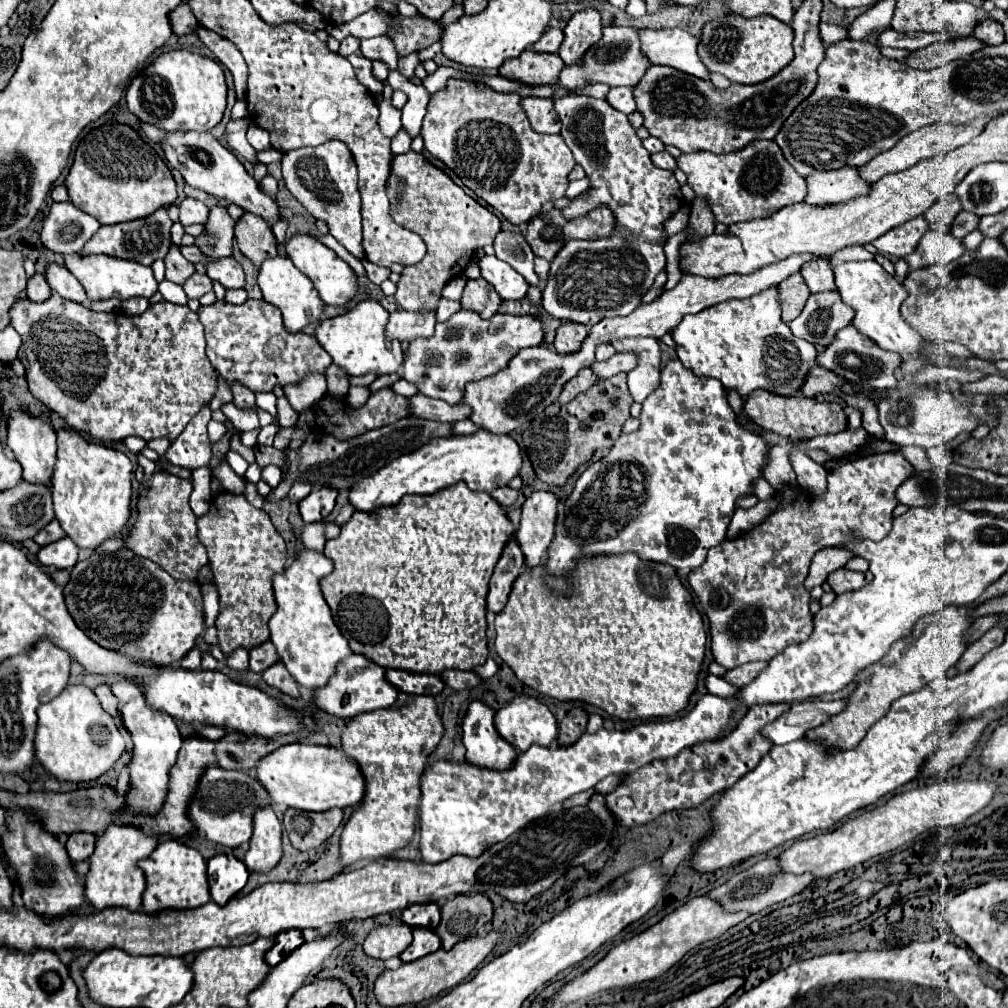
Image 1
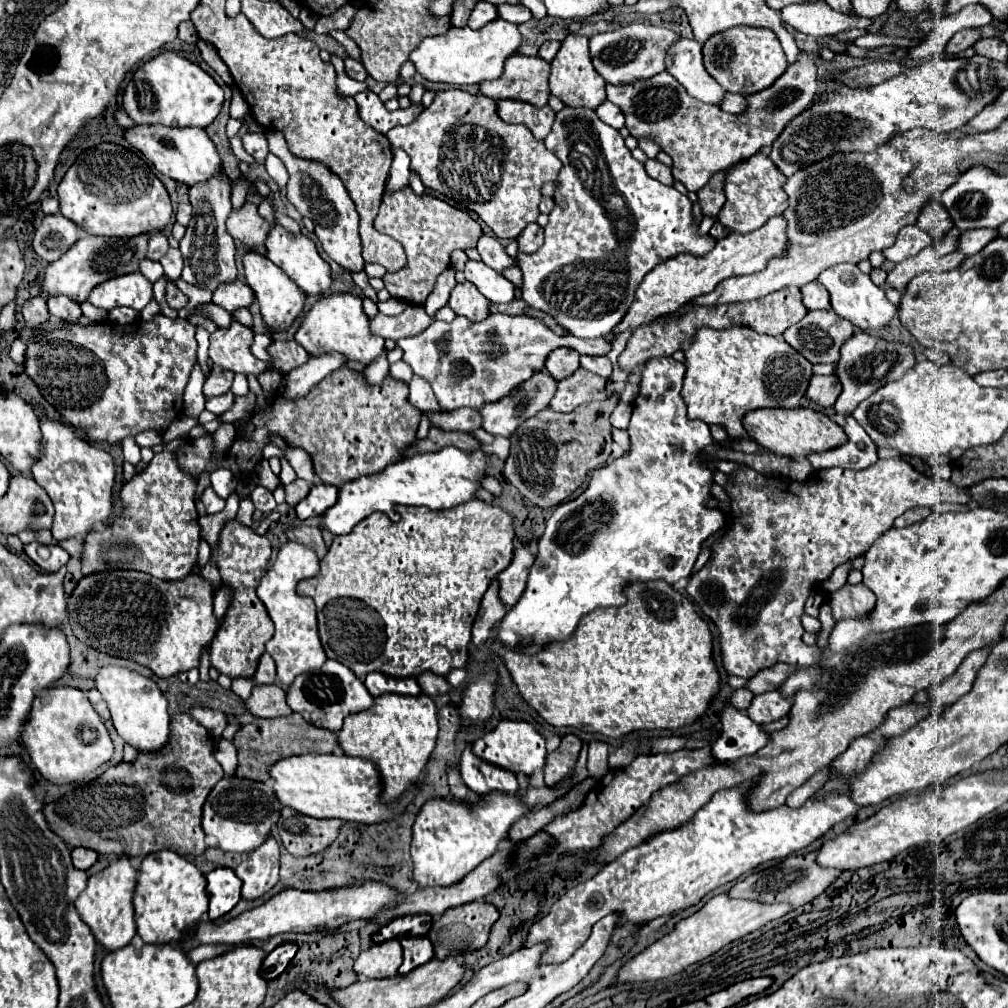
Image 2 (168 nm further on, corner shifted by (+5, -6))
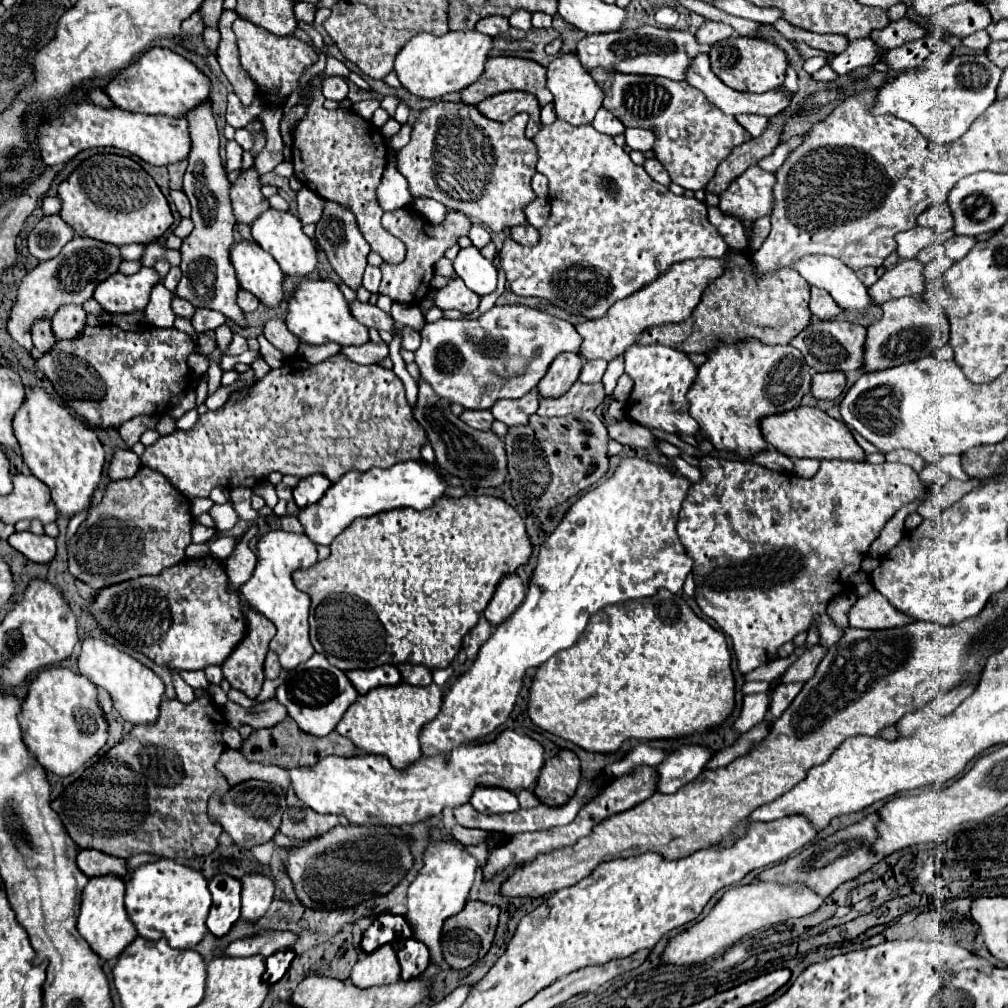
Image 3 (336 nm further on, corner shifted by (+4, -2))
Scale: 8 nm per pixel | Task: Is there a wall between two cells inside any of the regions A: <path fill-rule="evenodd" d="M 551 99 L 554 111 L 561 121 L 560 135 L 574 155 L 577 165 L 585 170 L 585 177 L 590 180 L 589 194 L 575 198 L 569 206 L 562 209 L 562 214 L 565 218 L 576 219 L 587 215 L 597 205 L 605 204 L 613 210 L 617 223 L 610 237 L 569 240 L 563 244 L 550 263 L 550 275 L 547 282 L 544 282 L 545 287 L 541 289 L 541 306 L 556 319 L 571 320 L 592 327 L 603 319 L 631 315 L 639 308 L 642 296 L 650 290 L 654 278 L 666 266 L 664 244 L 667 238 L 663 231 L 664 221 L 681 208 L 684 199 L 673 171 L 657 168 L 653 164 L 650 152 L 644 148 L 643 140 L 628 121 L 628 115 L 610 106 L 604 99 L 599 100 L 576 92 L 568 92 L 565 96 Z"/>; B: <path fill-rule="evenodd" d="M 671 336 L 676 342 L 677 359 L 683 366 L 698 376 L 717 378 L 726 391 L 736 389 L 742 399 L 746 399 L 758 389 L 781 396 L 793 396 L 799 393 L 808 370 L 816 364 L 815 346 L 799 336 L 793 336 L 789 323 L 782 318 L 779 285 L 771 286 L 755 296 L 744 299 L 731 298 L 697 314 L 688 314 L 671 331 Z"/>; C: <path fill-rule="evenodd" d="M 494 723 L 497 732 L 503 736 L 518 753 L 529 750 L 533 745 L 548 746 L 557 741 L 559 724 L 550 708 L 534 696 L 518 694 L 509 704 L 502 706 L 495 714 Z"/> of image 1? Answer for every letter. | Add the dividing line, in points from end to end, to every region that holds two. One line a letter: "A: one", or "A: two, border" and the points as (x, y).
A: one
B: one
C: one

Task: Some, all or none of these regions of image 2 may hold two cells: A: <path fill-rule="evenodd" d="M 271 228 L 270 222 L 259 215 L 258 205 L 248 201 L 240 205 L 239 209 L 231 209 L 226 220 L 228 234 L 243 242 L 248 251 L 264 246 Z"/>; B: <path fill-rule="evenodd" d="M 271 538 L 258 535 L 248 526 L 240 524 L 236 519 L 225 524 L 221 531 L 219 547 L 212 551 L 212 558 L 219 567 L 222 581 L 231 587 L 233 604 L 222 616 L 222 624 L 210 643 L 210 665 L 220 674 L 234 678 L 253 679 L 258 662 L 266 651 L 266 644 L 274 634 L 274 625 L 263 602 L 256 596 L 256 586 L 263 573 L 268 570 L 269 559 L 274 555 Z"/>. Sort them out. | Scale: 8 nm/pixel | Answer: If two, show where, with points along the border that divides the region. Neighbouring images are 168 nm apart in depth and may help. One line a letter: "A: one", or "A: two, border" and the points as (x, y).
A: one
B: one

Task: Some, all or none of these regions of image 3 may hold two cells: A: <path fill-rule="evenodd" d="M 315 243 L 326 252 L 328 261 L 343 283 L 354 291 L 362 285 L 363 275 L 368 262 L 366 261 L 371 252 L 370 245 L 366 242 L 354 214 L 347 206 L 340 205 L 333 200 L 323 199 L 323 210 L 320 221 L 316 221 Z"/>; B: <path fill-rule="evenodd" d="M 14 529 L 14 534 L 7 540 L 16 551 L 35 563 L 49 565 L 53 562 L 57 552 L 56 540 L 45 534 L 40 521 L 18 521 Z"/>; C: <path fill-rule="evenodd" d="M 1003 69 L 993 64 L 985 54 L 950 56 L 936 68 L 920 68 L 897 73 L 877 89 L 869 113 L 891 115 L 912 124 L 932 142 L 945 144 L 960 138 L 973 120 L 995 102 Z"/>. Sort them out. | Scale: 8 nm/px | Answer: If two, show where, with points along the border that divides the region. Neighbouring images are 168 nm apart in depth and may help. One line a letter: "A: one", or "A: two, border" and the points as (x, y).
A: one
B: two, border (15, 531), (31, 531), (40, 535), (44, 534)
C: one

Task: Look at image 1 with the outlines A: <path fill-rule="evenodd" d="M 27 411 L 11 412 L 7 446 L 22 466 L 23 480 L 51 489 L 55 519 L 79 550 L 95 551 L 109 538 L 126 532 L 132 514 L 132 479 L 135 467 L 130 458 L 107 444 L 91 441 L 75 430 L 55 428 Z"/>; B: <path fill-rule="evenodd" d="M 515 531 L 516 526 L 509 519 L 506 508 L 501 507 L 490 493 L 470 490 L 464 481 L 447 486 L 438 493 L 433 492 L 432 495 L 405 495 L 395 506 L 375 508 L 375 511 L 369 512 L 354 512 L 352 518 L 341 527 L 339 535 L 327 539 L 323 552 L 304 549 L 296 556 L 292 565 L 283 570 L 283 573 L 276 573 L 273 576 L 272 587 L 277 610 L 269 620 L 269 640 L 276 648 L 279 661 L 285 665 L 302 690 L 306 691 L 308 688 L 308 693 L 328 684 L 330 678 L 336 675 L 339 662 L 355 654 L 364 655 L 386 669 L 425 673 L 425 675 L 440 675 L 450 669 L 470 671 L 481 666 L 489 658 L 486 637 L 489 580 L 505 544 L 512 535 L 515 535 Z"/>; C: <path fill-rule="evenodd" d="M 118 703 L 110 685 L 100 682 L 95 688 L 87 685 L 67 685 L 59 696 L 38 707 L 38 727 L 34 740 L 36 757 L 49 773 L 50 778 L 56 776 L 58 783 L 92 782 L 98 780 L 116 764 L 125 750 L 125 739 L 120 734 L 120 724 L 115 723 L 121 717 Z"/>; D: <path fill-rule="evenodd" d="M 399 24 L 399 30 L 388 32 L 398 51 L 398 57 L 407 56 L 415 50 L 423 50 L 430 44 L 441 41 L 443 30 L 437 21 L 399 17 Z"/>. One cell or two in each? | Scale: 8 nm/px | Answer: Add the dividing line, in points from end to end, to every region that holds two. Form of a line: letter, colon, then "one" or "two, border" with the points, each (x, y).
A: two, border (56, 430), (56, 461), (52, 469), (50, 486)
B: two, border (323, 552), (333, 567), (319, 583), (320, 591), (337, 627), (355, 653)
C: two, border (93, 688), (93, 693), (99, 703), (116, 719)
D: one

